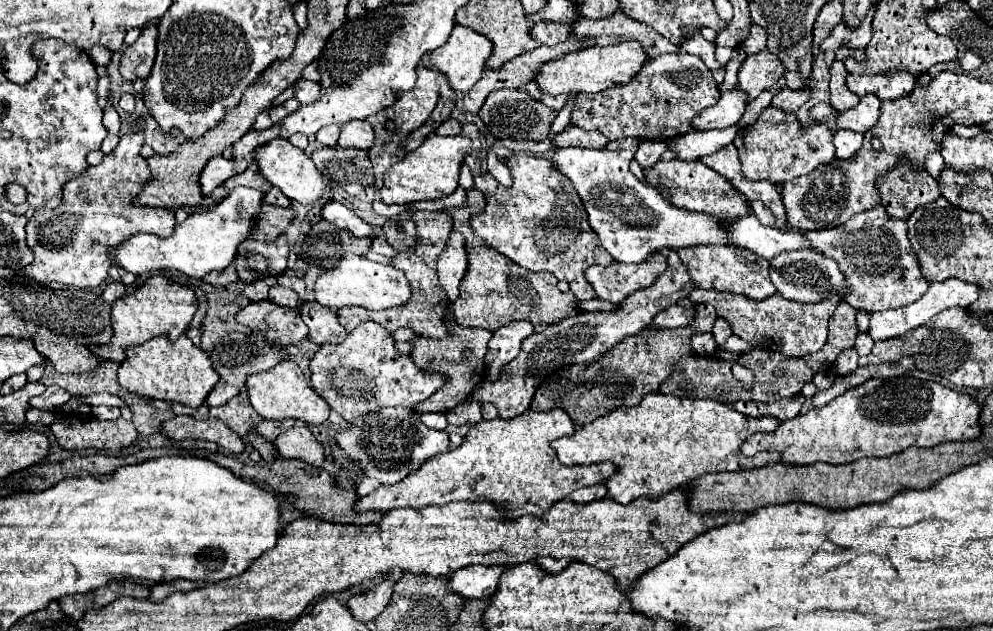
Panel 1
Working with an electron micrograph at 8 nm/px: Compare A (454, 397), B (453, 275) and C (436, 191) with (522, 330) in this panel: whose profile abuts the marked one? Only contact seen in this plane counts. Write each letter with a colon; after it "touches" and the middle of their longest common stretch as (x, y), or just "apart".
A: touches (484, 357)
B: apart
C: apart

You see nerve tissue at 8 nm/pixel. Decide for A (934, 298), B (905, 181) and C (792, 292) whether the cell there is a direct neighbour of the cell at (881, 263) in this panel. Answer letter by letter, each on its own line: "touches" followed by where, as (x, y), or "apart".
A: touches (902, 305)
B: touches (888, 215)
C: touches (836, 265)

